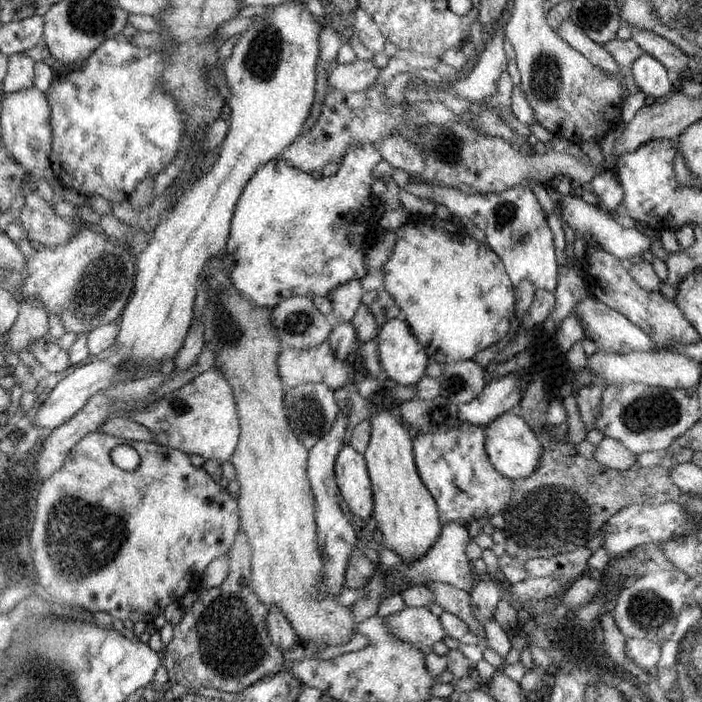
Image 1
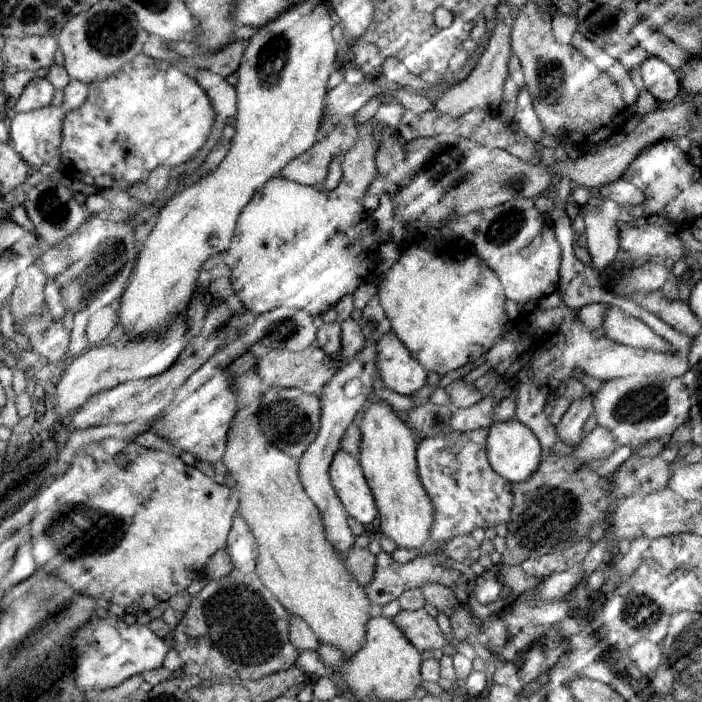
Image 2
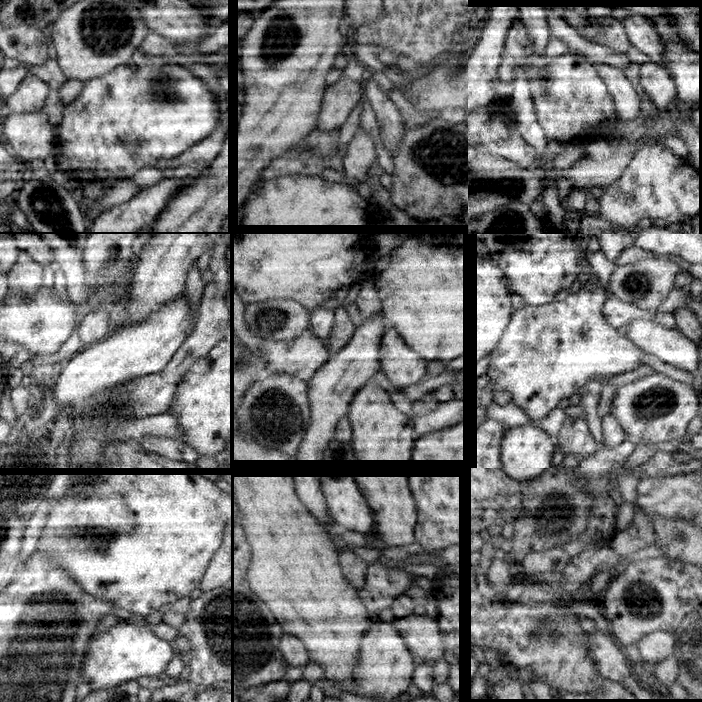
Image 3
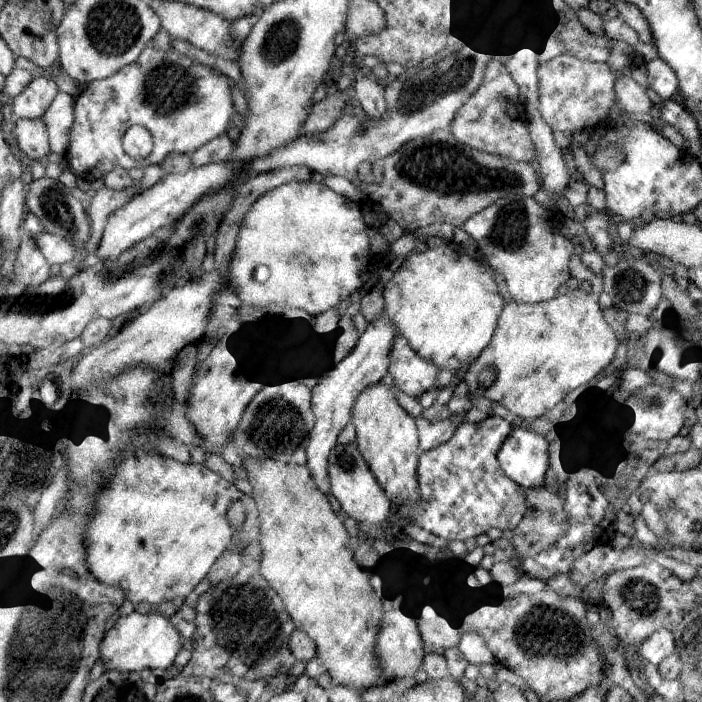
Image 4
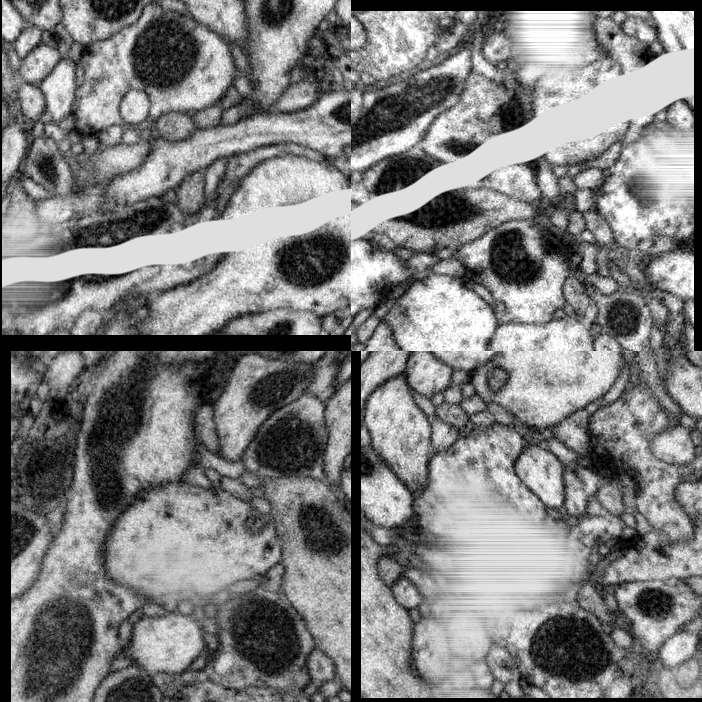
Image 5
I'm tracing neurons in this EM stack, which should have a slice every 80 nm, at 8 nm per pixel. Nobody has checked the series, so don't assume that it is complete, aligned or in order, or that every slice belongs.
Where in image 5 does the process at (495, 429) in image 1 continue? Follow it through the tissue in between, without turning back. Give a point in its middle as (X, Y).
(542, 473)

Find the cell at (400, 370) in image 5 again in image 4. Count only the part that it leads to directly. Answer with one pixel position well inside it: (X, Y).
(333, 398)

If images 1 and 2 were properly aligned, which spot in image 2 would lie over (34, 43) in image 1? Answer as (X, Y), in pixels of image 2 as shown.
(51, 64)

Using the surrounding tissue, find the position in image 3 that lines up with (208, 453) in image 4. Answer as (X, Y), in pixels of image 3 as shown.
(204, 453)

